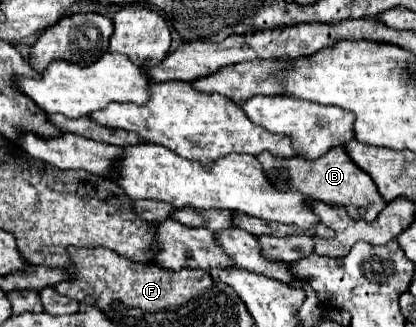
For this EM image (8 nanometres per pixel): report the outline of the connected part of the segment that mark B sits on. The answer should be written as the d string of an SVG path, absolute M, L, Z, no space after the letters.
M342 146L328 150L318 160L306 158L274 158L270 152L262 152L256 156L264 168L266 178L276 190L298 190L312 200L320 200L328 206L342 206L352 220L374 220L378 212L386 206L384 198L378 194L372 178L354 166Z

